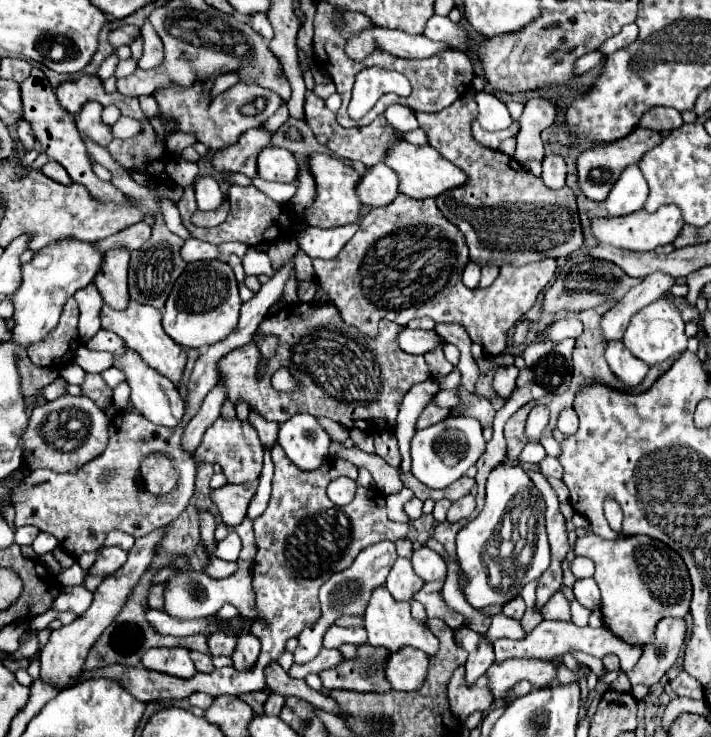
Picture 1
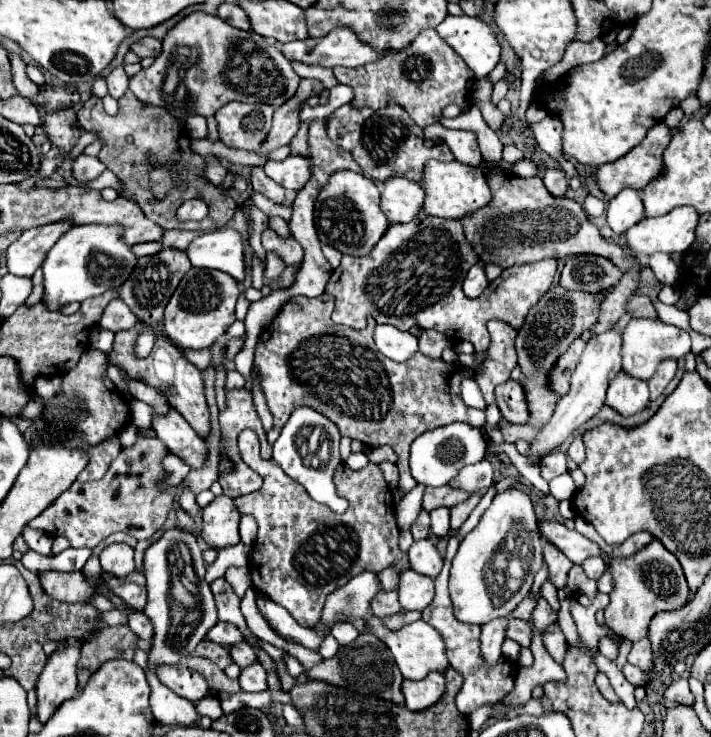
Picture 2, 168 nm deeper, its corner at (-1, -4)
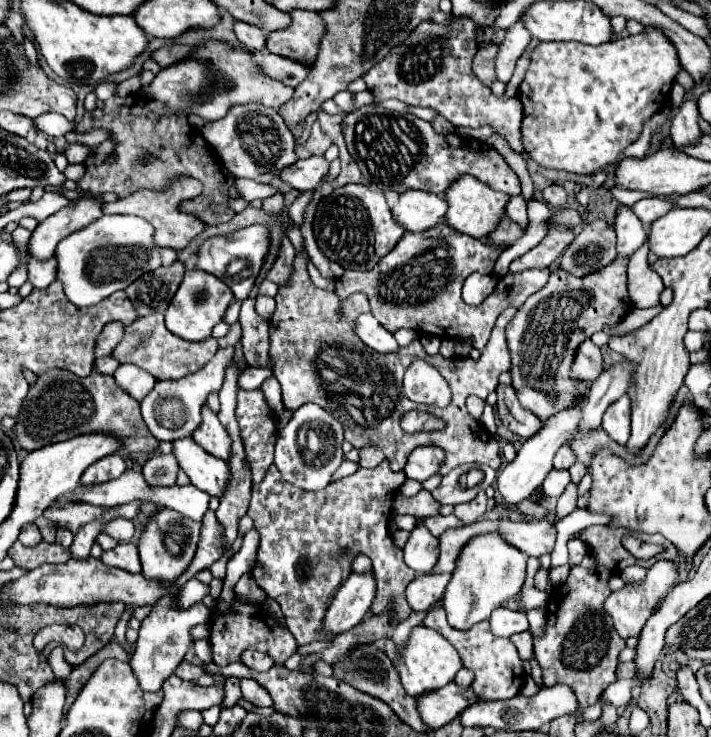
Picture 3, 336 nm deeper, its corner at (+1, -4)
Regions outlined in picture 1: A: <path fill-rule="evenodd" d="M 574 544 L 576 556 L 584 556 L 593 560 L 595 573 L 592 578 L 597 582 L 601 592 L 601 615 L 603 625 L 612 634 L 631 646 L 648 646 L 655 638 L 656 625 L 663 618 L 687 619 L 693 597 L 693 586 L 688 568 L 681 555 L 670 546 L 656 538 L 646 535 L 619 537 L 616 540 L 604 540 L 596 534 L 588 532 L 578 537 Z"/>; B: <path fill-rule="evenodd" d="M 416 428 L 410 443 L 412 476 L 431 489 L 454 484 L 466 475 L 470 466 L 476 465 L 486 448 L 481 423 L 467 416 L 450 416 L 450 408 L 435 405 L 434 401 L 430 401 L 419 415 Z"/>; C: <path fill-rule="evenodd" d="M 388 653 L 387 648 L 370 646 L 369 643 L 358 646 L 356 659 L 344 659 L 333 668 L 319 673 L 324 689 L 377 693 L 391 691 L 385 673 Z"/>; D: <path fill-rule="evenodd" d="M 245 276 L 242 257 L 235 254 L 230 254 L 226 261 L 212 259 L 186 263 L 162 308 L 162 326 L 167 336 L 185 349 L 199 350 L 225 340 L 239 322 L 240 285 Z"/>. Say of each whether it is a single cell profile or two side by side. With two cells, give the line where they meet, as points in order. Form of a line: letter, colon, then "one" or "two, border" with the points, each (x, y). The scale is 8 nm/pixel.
A: one
B: two, border (450, 416), (427, 427), (418, 429)
C: one
D: two, border (226, 260), (226, 263), (240, 284)

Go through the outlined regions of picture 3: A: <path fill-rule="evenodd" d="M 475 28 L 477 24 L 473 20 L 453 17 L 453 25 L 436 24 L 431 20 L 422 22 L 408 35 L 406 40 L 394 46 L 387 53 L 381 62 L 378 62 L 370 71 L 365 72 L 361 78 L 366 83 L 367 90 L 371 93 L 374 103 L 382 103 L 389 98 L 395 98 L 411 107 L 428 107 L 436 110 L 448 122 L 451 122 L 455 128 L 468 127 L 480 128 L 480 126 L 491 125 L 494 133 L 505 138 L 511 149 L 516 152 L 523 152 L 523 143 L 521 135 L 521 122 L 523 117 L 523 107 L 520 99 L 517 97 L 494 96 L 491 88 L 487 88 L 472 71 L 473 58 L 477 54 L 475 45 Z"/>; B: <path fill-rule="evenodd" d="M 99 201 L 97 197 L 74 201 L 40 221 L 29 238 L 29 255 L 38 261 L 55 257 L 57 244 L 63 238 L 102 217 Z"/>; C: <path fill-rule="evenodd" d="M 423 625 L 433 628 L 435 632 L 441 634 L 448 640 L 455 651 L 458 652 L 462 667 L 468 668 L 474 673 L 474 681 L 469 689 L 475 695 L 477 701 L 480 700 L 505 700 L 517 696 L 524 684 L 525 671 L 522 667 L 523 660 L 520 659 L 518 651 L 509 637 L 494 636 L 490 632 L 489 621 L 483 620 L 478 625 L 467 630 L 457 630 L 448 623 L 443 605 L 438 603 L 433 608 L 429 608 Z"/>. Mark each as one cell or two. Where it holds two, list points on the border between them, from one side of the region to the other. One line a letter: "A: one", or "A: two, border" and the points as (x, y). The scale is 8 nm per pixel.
A: one
B: one
C: one

